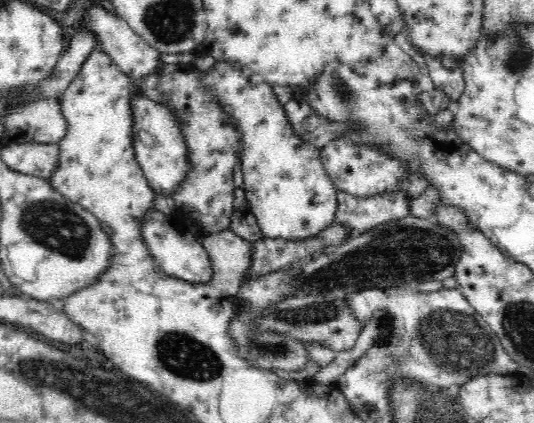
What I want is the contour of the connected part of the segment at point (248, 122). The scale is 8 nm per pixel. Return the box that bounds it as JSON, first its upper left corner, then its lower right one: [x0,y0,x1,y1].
[199,60,337,241]

